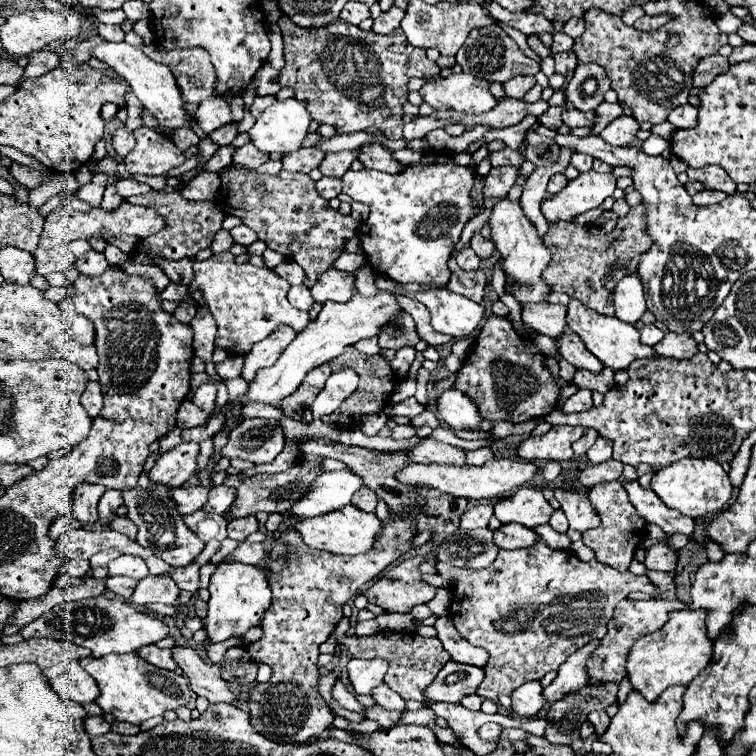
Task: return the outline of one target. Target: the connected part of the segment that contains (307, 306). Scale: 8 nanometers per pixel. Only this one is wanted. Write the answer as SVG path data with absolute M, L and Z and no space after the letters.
M291 286L291 290L289 290L287 298L289 298L289 302L291 302L295 308L305 310L305 312L309 312L309 310L311 310L311 306L313 306L311 292L309 292L309 288L307 288L307 286Z

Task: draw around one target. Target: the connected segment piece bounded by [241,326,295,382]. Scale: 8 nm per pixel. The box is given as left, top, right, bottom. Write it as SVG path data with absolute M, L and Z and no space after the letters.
M283 326L283 328L277 328L277 330L275 330L269 338L265 338L263 342L255 344L255 346L251 348L251 352L245 356L245 366L243 366L241 376L243 376L247 382L251 382L253 376L255 376L255 372L257 372L259 368L265 368L265 366L275 364L275 360L279 358L279 354L287 348L287 344L289 344L293 338L295 338L293 328Z

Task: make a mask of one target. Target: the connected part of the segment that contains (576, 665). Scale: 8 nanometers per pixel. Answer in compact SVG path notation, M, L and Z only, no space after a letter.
M589 642L583 648L579 648L579 652L575 652L561 668L559 668L559 676L551 682L551 686L545 688L545 698L547 704L553 704L555 700L561 700L567 692L575 692L581 690L587 684L587 660L591 660L591 652L595 652L595 648L599 648L601 642Z

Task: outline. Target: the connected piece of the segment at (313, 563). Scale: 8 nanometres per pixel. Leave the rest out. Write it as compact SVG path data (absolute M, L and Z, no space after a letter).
M393 514L393 518L395 522L385 524L373 548L357 556L331 556L329 552L311 550L303 544L299 532L293 530L281 534L281 542L295 546L293 552L287 552L281 542L273 544L279 546L279 556L289 554L287 568L279 574L269 574L273 600L261 620L263 636L247 646L247 652L255 662L265 662L273 668L273 676L267 682L255 682L247 692L251 726L267 740L281 744L307 744L317 740L325 728L331 726L333 714L317 690L319 644L331 636L333 628L343 618L343 604L365 582L373 580L411 548L411 540L415 536L411 518L403 520L397 514Z

